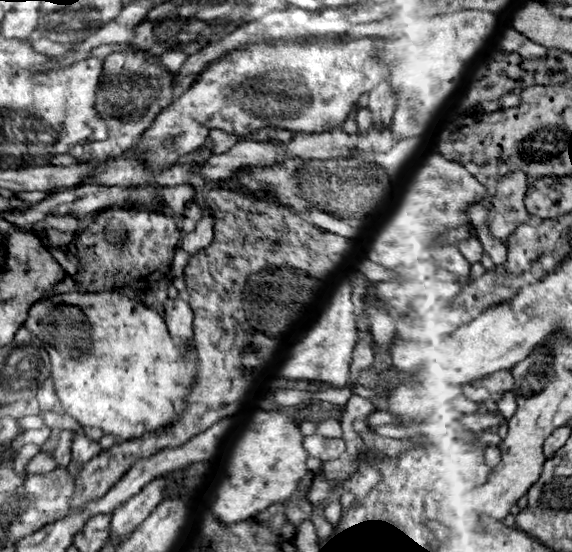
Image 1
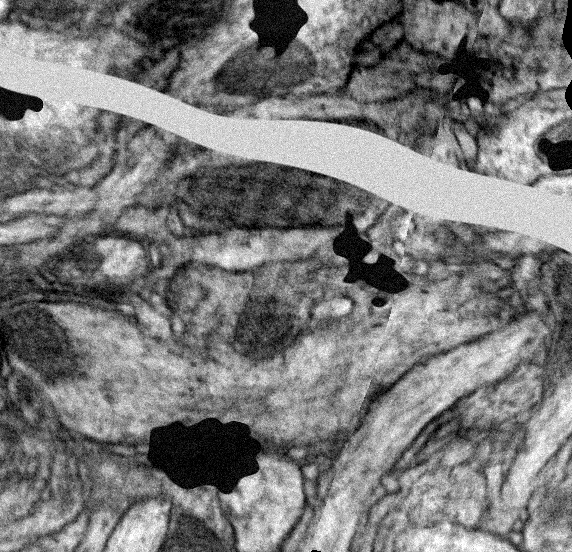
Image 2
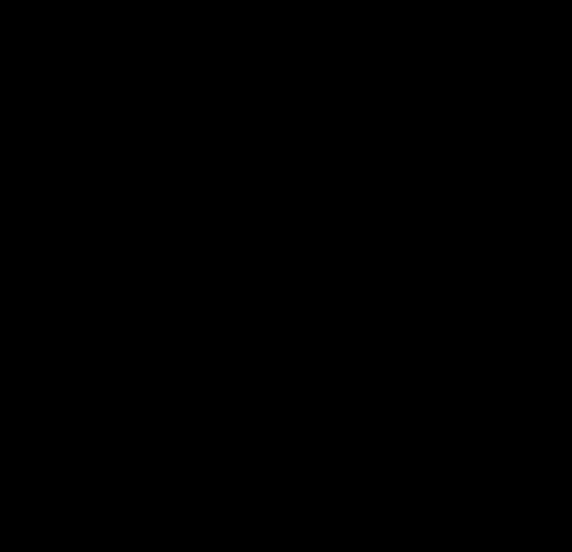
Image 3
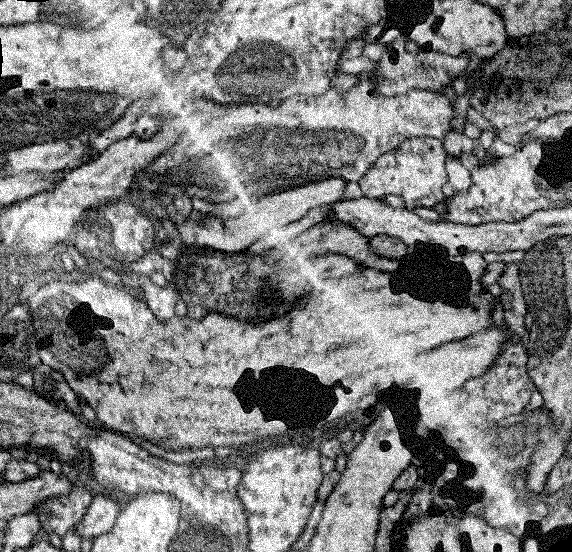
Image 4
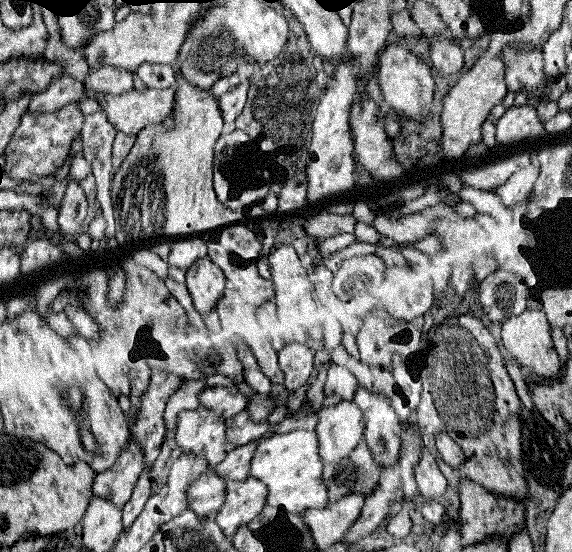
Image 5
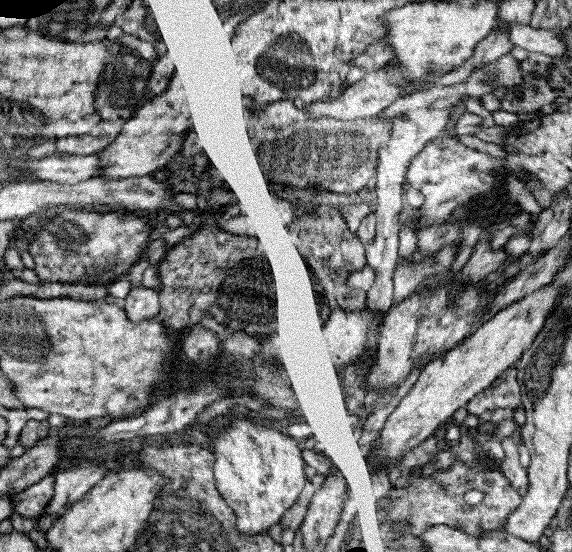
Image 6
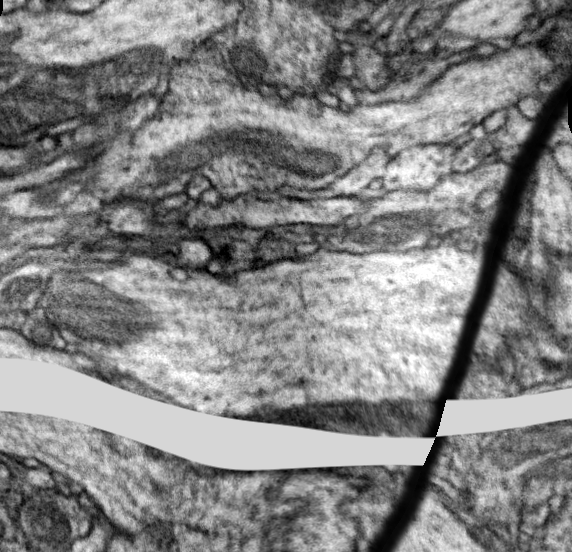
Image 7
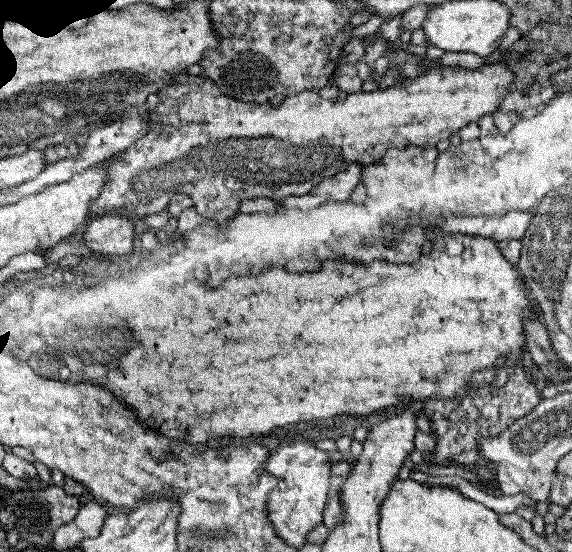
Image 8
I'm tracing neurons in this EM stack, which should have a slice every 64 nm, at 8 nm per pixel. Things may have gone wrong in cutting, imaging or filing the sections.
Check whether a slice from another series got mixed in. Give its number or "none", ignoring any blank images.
5

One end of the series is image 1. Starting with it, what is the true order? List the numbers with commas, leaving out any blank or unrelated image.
1, 6, 2, 4, 8, 7

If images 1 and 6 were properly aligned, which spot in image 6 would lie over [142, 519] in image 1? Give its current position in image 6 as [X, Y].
[95, 482]

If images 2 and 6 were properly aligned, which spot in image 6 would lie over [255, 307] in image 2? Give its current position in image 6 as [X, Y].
[252, 272]

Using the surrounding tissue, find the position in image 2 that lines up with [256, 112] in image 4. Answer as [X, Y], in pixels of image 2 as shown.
[271, 104]

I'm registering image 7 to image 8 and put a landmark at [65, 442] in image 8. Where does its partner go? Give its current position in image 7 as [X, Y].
[76, 456]

